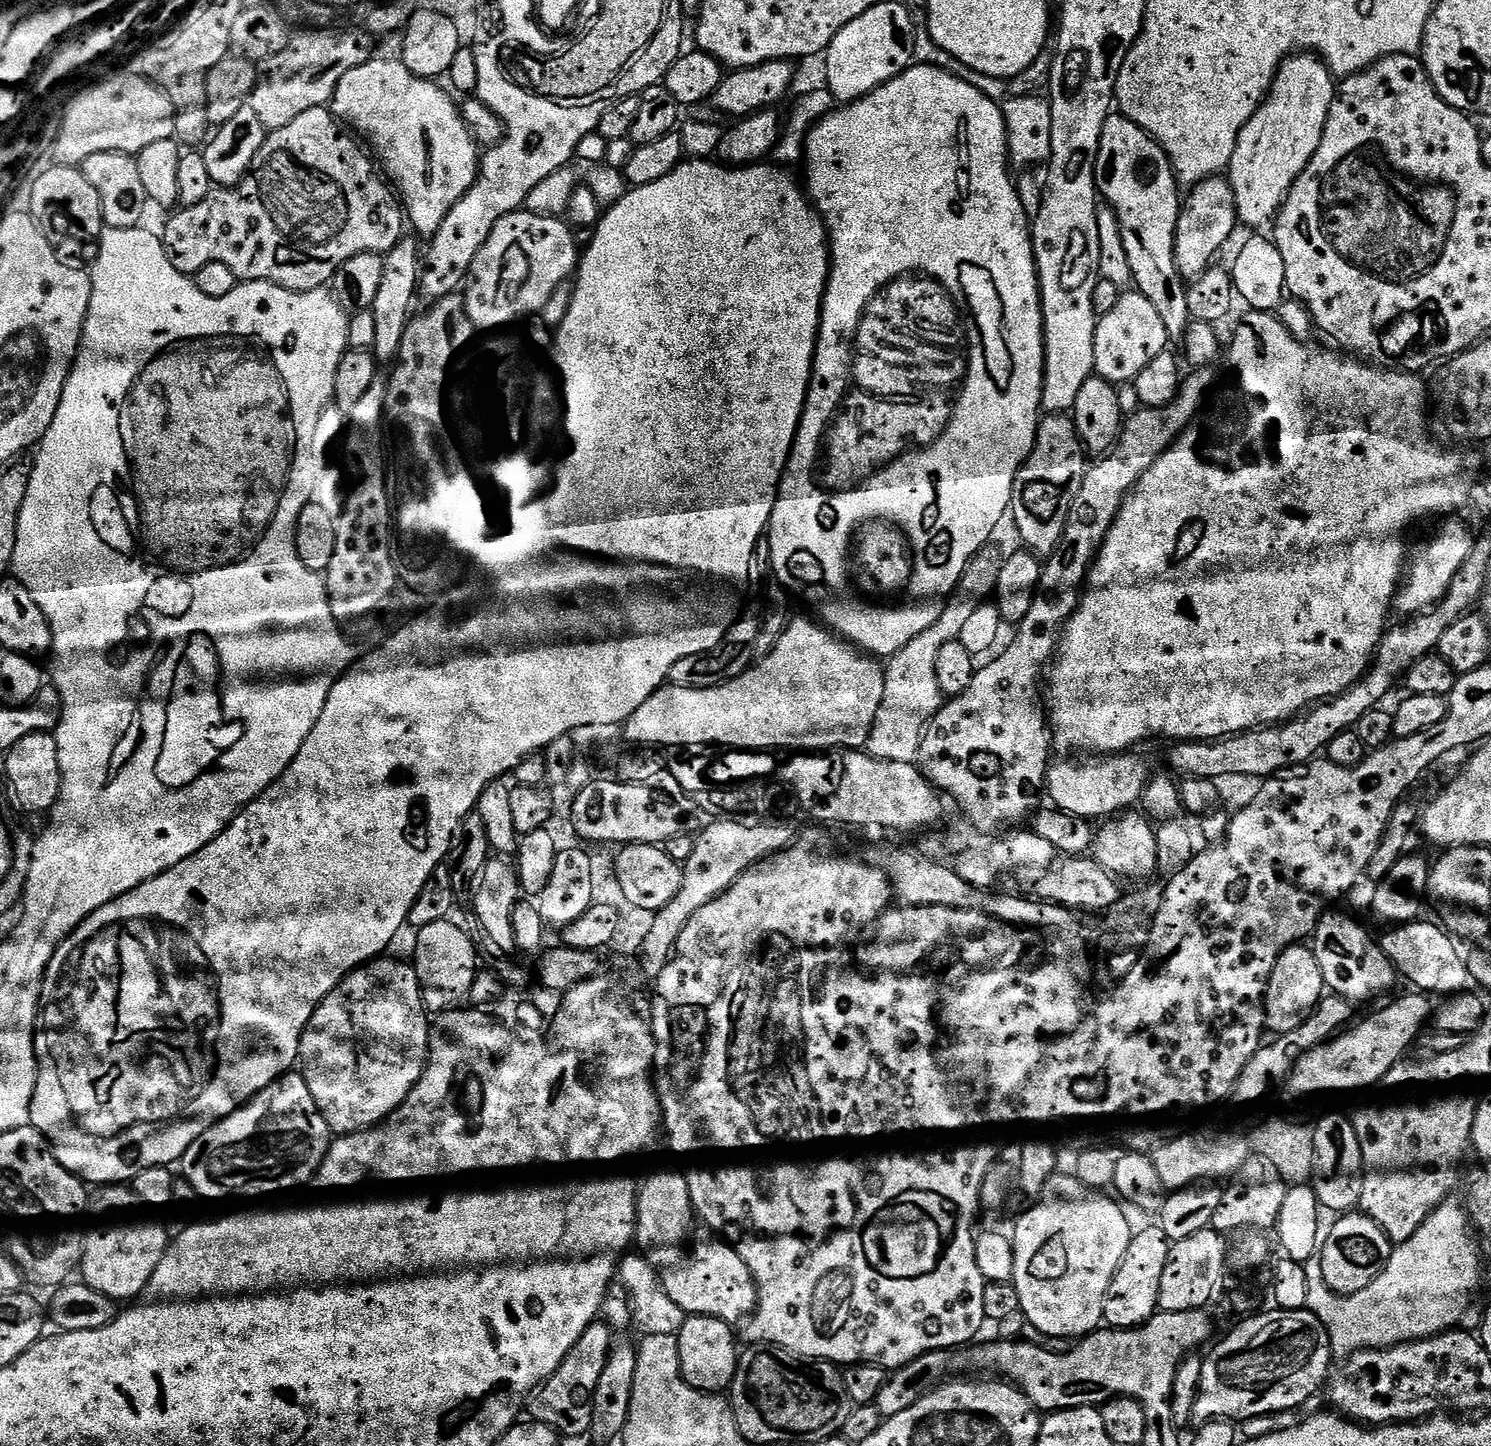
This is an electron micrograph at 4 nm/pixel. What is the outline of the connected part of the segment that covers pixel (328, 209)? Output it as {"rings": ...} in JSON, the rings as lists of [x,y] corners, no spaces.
{"rings":[[[327,107],[306,110],[302,114],[298,114],[298,118],[294,118],[294,122],[269,132],[262,150],[258,150],[252,168],[244,175],[241,184],[237,184],[235,188],[217,187],[206,198],[206,202],[198,202],[198,206],[190,206],[189,208],[181,207],[169,215],[173,216],[169,218],[164,232],[162,231],[162,239],[164,249],[174,266],[174,270],[185,274],[194,274],[198,270],[202,270],[202,266],[206,266],[210,262],[222,262],[222,266],[230,266],[230,270],[234,270],[237,281],[265,280],[271,284],[282,286],[291,292],[309,292],[315,288],[325,287],[342,266],[342,262],[354,258],[354,254],[362,254],[363,252],[383,254],[389,252],[405,235],[405,209],[402,207],[402,201],[394,191],[393,185],[382,175],[377,161],[369,153],[369,157],[364,153],[365,145],[355,135],[352,135],[352,137],[347,136],[347,134],[352,135],[345,131],[341,121],[337,120]]]}

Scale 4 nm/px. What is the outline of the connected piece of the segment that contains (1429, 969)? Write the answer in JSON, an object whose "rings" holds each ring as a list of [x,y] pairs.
{"rings":[[[1427,918],[1414,920],[1410,924],[1389,927],[1383,937],[1379,937],[1380,948],[1390,958],[1397,973],[1413,984],[1413,989],[1424,994],[1455,994],[1469,987],[1468,963],[1465,953],[1459,952],[1457,941],[1439,923],[1431,924]]]}

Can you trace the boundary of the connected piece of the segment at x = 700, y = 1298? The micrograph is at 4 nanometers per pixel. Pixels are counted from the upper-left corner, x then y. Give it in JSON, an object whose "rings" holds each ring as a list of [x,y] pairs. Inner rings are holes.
{"rings":[[[720,1238],[704,1240],[700,1245],[691,1249],[690,1255],[685,1263],[678,1268],[665,1271],[662,1276],[662,1287],[664,1292],[670,1296],[670,1300],[686,1314],[693,1316],[713,1316],[722,1322],[736,1326],[738,1322],[747,1321],[755,1312],[757,1306],[756,1283],[742,1258],[731,1244]]]}

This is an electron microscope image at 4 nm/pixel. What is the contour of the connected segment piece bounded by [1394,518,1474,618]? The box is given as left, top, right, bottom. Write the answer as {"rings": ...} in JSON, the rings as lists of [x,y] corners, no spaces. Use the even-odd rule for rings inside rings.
{"rings":[[[1444,518],[1439,521],[1440,524],[1436,528],[1436,533],[1429,538],[1425,544],[1420,544],[1416,548],[1416,553],[1411,553],[1410,563],[1406,568],[1406,575],[1403,577],[1402,583],[1396,593],[1394,601],[1395,611],[1401,612],[1401,617],[1411,618],[1419,613],[1429,611],[1436,607],[1445,594],[1450,590],[1450,582],[1454,582],[1454,574],[1458,574],[1462,570],[1462,566],[1466,562],[1466,558],[1470,558],[1472,553],[1472,545],[1474,543],[1474,535],[1460,520],[1448,520],[1452,518]]]}

